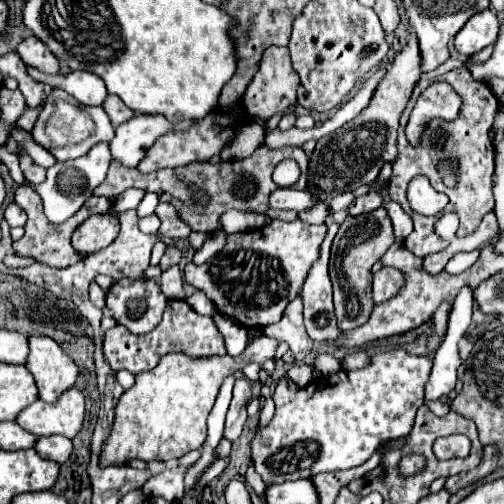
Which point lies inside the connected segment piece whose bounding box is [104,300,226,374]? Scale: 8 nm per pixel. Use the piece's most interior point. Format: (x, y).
(182, 330)

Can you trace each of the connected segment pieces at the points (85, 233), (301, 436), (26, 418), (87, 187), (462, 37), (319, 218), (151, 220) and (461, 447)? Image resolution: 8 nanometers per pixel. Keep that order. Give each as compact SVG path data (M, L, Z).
M102 214L102 216L92 216L88 222L82 222L74 234L72 234L72 246L76 252L90 256L102 248L106 248L118 232L120 226L116 226L116 216L114 214Z
M404 350L380 352L372 356L372 364L364 370L340 370L332 376L318 378L310 382L306 388L292 392L288 388L288 380L282 378L274 390L276 414L272 422L256 432L252 440L252 460L256 472L262 476L266 486L282 484L298 478L312 478L320 472L346 470L364 464L384 440L394 440L408 436L414 426L416 410L424 402L424 386L428 382L432 370L432 360L426 356L412 356Z
M72 388L60 396L60 402L48 406L42 400L36 400L16 422L36 434L36 436L66 436L74 438L84 422L84 394L78 388Z
M100 142L86 156L80 156L80 158L68 160L68 162L58 162L56 166L48 168L46 182L36 186L34 190L42 196L44 214L48 216L48 220L52 224L62 224L72 214L76 214L76 210L92 196L92 190L104 182L110 160L112 160L112 156L110 156L110 150L108 150L108 142Z
M484 10L476 14L464 26L464 30L460 30L460 34L456 34L454 46L460 54L472 56L490 46L496 40L496 34L498 34L498 18L492 10Z
M322 202L320 206L314 206L312 210L306 210L306 212L300 212L298 218L306 224L324 224L326 218L328 218L328 206Z
M148 216L148 218L142 218L142 220L138 222L138 228L140 228L144 234L154 234L154 232L158 230L158 226L160 226L160 220L158 220L156 216Z
M444 436L434 442L434 454L442 460L466 458L470 452L470 440L464 436Z

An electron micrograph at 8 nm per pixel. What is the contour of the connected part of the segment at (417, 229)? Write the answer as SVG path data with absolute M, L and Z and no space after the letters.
M412 214L414 220L414 232L404 240L404 246L414 252L416 256L426 256L430 252L442 252L446 250L448 242L442 240L440 236L436 236L434 232L434 222L438 220L438 216L422 216L422 214Z

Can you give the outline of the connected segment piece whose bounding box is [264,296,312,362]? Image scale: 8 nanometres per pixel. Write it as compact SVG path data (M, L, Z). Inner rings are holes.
M300 296L288 304L288 310L284 312L282 320L276 326L266 326L264 328L264 334L284 340L290 346L296 362L304 362L304 358L312 350L312 340L308 338L304 322L302 322Z

